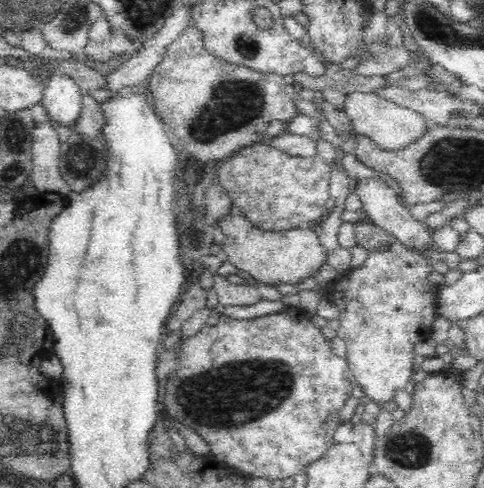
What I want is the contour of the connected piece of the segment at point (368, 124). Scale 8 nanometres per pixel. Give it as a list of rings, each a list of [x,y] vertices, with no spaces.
[[[352,92],[345,100],[343,110],[351,120],[355,135],[369,137],[379,148],[388,151],[402,150],[422,138],[429,122],[414,109],[400,106],[374,93]]]

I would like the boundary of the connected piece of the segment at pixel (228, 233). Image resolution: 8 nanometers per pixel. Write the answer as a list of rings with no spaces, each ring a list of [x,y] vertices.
[[[235,210],[220,219],[217,225],[225,236],[221,255],[259,283],[297,286],[302,280],[316,276],[318,269],[327,262],[328,254],[322,247],[314,226],[307,230],[298,227],[282,232],[267,232]]]

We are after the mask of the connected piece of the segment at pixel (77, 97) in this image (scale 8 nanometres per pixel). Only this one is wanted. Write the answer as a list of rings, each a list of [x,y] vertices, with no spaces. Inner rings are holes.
[[[52,74],[42,85],[41,103],[47,110],[49,120],[55,126],[70,128],[80,116],[84,92],[68,75]]]

